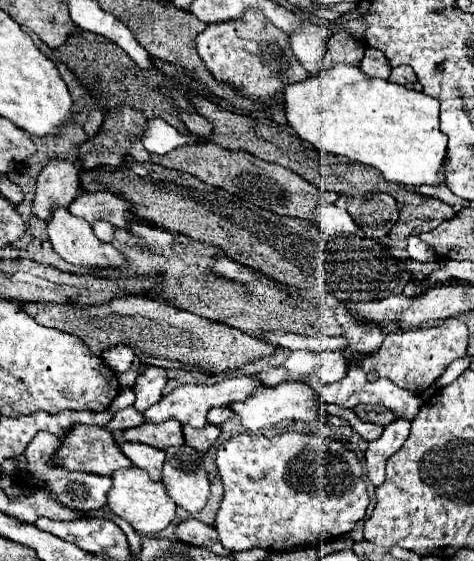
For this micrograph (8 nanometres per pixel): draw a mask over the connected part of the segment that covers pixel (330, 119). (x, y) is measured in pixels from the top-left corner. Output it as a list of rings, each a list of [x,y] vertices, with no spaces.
[[[340,63],[330,71],[320,71],[302,83],[288,85],[284,89],[284,109],[292,129],[322,153],[342,155],[352,163],[370,165],[392,183],[438,185],[440,171],[446,161],[448,139],[438,129],[438,101],[422,91],[384,79],[370,79],[360,71],[360,67]]]

